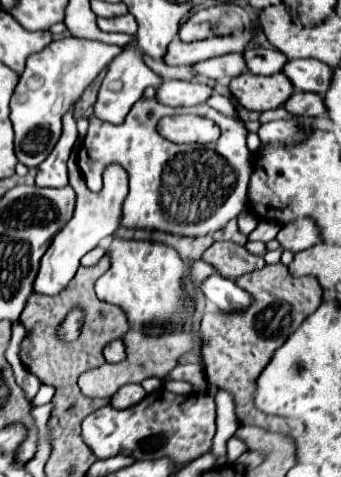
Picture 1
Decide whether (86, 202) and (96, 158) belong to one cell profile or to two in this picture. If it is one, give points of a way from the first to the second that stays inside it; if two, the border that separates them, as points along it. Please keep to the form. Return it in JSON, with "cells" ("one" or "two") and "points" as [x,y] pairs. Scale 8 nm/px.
{"cells":"two","points":[[77,155],[78,168],[82,172],[84,180],[86,180],[86,186],[95,193],[100,192],[103,188],[103,175],[107,167],[115,165]]}

